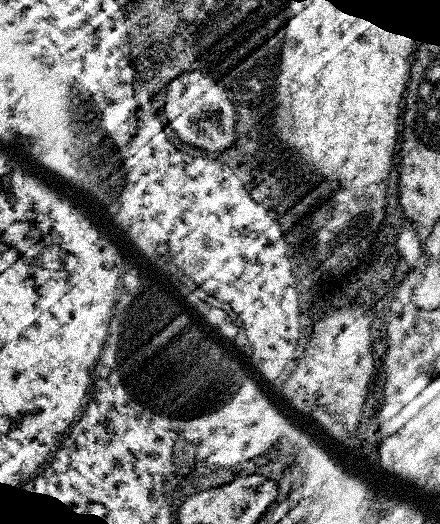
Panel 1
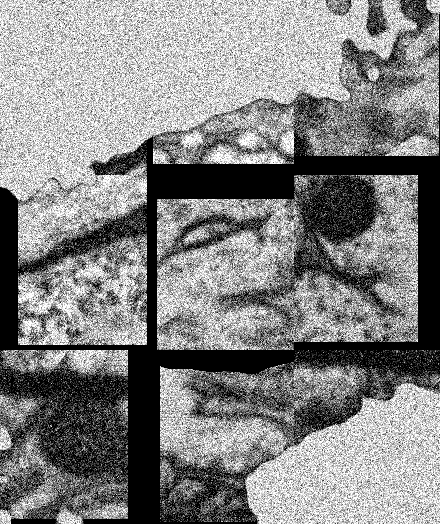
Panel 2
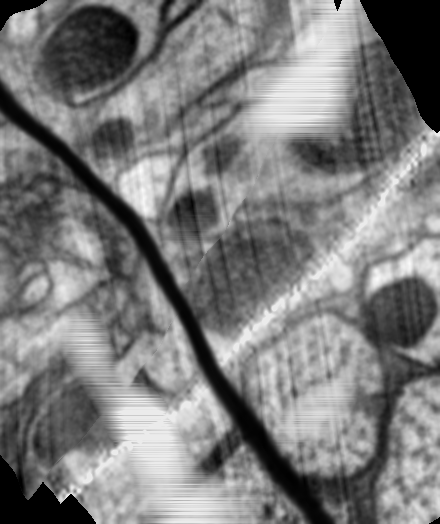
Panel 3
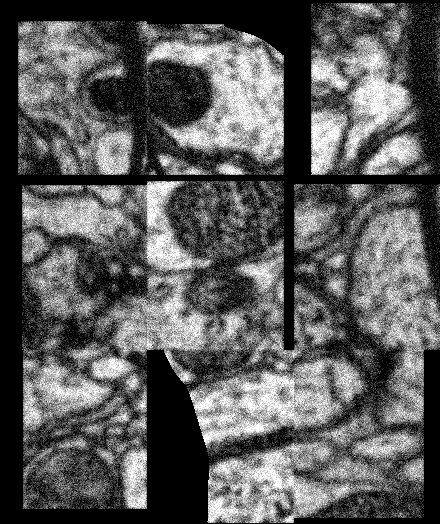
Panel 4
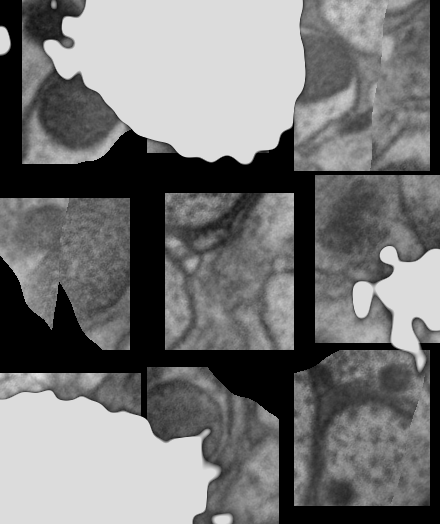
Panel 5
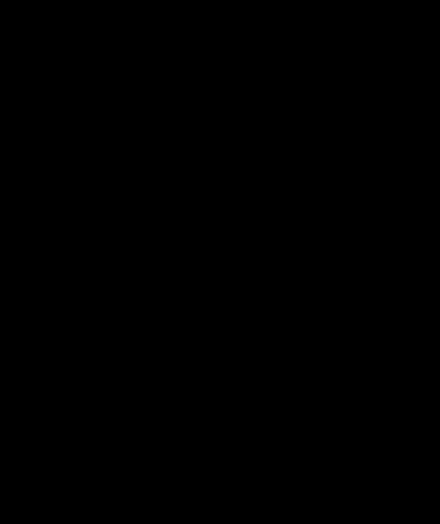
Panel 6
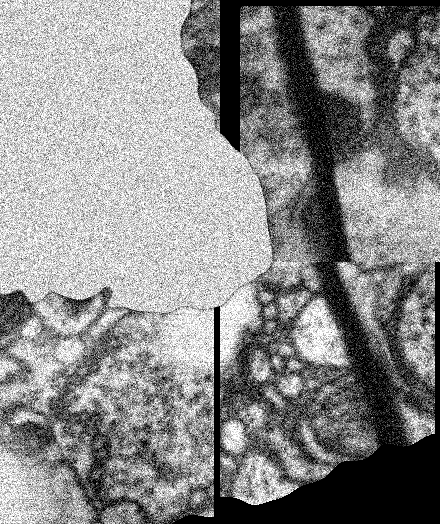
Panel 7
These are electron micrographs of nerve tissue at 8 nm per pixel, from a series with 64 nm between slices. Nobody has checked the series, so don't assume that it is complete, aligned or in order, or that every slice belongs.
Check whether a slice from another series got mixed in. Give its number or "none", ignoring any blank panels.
1

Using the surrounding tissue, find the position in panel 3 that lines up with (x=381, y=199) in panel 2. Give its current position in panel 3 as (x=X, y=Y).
(x=436, y=284)

